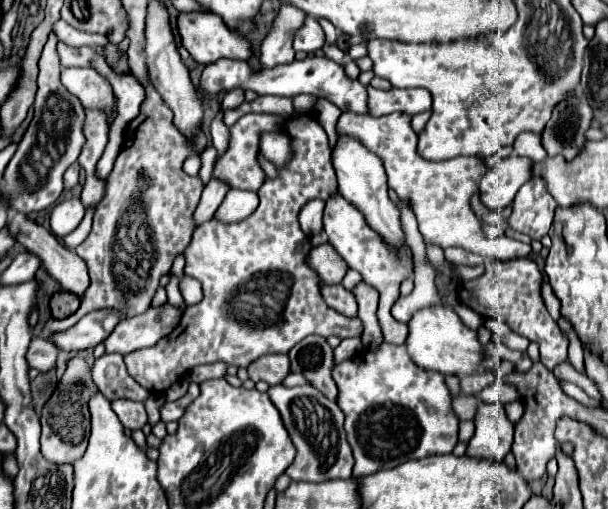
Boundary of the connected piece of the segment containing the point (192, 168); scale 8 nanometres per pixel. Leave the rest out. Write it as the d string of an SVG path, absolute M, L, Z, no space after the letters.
M194 154L194 156L186 158L186 164L182 164L182 170L184 170L188 176L198 176L200 166L202 166L202 162L200 162L200 154Z

